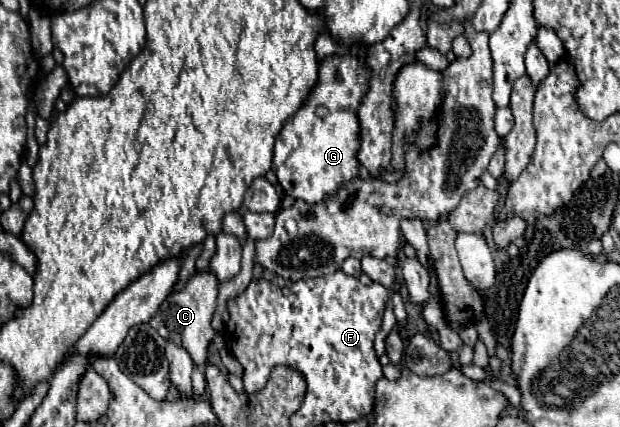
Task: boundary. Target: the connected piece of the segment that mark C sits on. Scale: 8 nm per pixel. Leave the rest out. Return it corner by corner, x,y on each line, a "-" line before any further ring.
209,267
201,269
201,271
195,271
187,283
183,285
183,289
171,293
163,305
159,307
159,311
155,313
155,317
151,317
149,325
159,331
161,337
165,339
173,339
175,343
183,345
193,363
205,363
207,361
207,349
216,332
211,329
211,317
215,313
215,305
217,305
217,277
213,277
213,273
209,273

